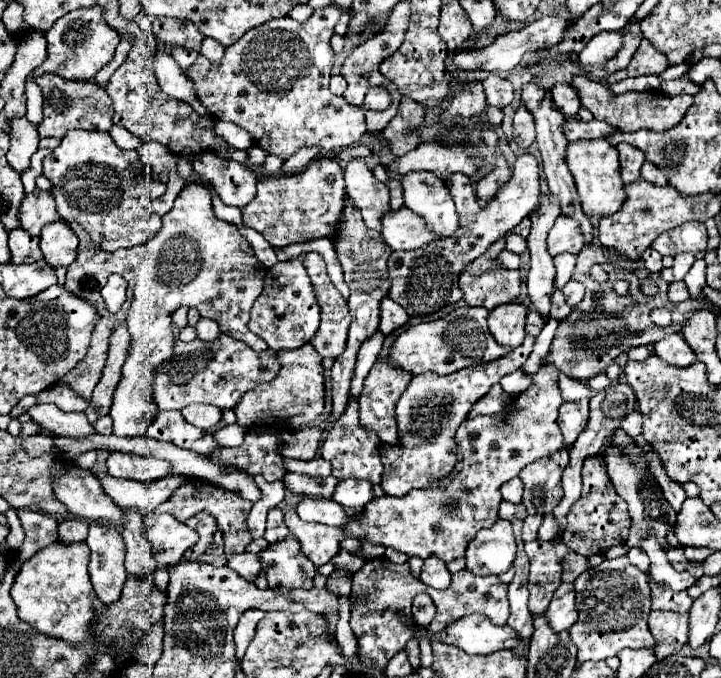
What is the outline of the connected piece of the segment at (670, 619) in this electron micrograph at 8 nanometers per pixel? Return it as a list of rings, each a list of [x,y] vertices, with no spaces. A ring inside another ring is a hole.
[[[650,611],[648,625],[654,637],[658,637],[658,645],[656,645],[658,659],[672,655],[686,645],[686,633],[688,633],[688,615],[686,613]]]

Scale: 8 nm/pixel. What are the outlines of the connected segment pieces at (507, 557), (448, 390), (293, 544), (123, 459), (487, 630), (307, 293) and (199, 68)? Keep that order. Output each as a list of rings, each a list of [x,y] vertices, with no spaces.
[[[498,519],[494,527],[478,533],[466,549],[466,569],[474,575],[500,575],[514,563],[516,541],[512,525]]]
[[[526,337],[522,347],[516,347],[510,355],[500,357],[490,365],[466,367],[450,375],[436,375],[428,371],[412,377],[396,405],[398,443],[380,443],[380,457],[384,463],[380,487],[386,495],[406,495],[412,489],[428,489],[452,473],[456,465],[456,429],[468,417],[472,405],[484,397],[492,385],[496,385],[504,375],[522,367],[532,353],[532,345],[534,337]]]
[[[294,535],[268,545],[260,551],[262,571],[266,573],[268,585],[280,593],[290,589],[310,589],[316,575],[316,567],[304,557],[300,543]]]
[[[110,453],[106,467],[112,477],[132,479],[132,481],[142,481],[142,483],[152,483],[172,473],[170,461],[134,455],[134,453]]]
[[[474,613],[466,615],[450,625],[438,635],[446,645],[456,645],[468,655],[492,655],[502,649],[514,649],[518,643],[516,633],[510,625],[494,625],[488,617]]]
[[[290,259],[270,267],[264,279],[264,291],[254,301],[250,311],[248,321],[250,331],[262,337],[270,349],[282,351],[282,349],[298,349],[304,343],[308,343],[310,337],[316,333],[318,325],[320,325],[320,309],[302,261]]]
[[[328,5],[324,9],[316,9],[306,23],[298,23],[290,17],[268,21],[266,25],[246,31],[240,41],[226,47],[220,63],[210,63],[202,55],[198,55],[194,65],[186,71],[186,77],[194,83],[198,99],[212,117],[244,127],[252,135],[254,143],[266,149],[270,155],[286,159],[294,155],[300,147],[312,145],[326,151],[350,147],[366,133],[366,121],[362,107],[350,105],[344,97],[332,95],[328,89],[328,79],[334,65],[330,37],[338,19],[340,9],[336,5]]]

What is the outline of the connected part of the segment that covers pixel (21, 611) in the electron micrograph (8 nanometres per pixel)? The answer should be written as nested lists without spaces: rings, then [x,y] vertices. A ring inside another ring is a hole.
[[[52,543],[28,559],[10,589],[10,597],[16,603],[20,621],[32,625],[42,635],[68,641],[72,645],[94,641],[92,623],[106,611],[106,605],[98,599],[88,579],[90,549],[84,543],[62,545]]]

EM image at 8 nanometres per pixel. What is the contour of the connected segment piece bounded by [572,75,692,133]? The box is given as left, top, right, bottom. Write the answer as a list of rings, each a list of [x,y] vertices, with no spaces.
[[[578,75],[572,79],[572,87],[578,89],[580,101],[582,105],[596,117],[602,119],[610,125],[614,125],[614,129],[618,131],[638,131],[638,129],[654,129],[654,131],[662,131],[662,129],[670,129],[674,125],[678,125],[678,121],[686,115],[688,107],[692,105],[692,97],[690,95],[678,95],[678,97],[668,97],[662,91],[628,91],[622,95],[614,95],[610,91],[608,85],[604,85],[602,81],[594,81],[586,75]]]

